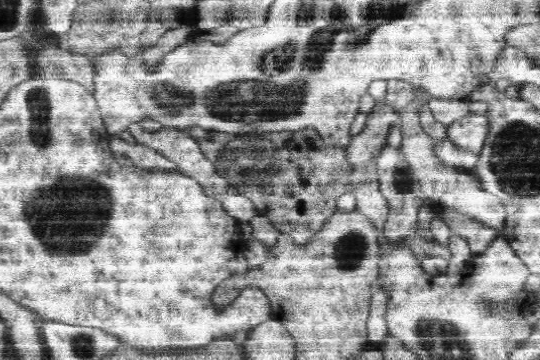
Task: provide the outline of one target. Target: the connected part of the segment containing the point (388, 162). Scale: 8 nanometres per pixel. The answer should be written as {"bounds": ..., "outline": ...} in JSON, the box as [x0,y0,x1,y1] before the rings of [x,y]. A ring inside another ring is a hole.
{"bounds":[375,147,426,241],"outline":[[[388,147],[375,164],[377,165],[380,193],[389,209],[384,233],[390,241],[403,241],[407,237],[413,237],[417,233],[417,211],[426,198],[420,191],[419,182],[409,168],[404,153]]]}

